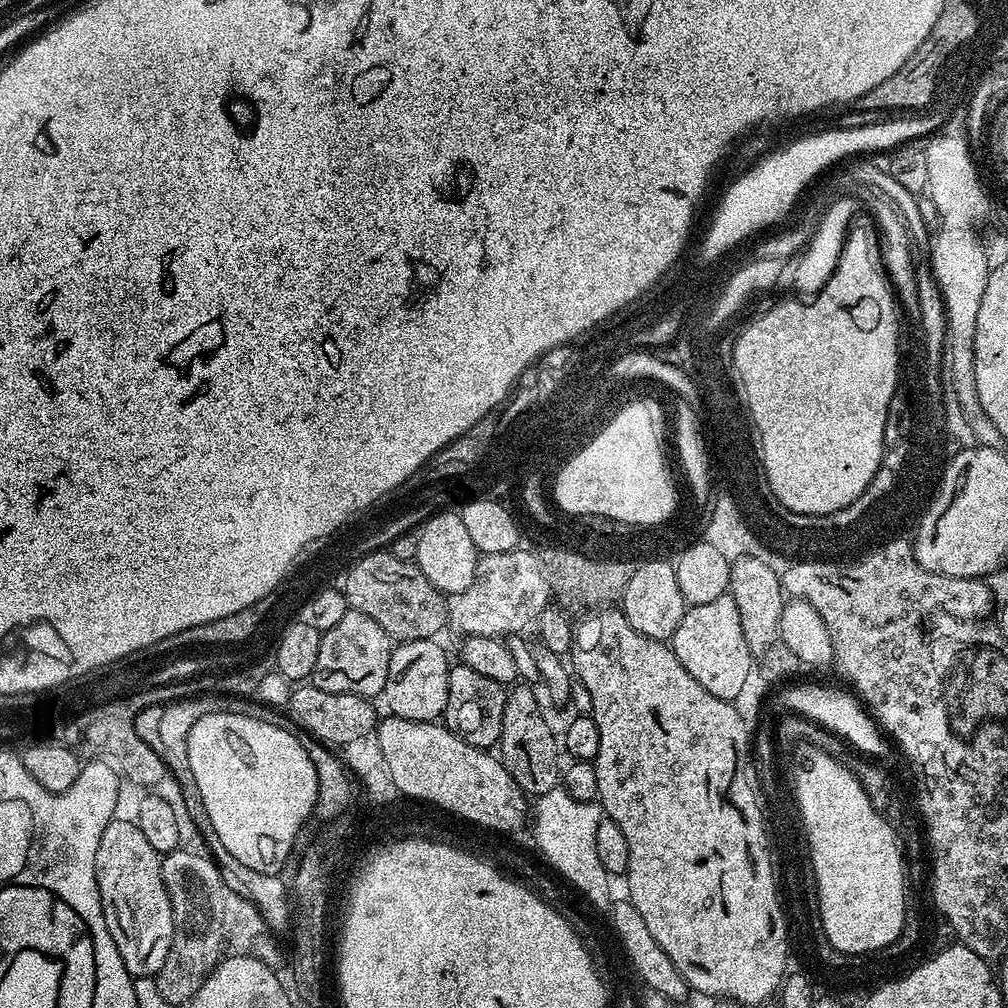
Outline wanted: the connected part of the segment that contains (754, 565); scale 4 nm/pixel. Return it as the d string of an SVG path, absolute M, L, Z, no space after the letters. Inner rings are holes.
M748 555L731 560L729 572L729 595L735 599L741 619L742 634L754 656L766 653L779 639L781 614L784 612L786 596L777 570L763 556Z

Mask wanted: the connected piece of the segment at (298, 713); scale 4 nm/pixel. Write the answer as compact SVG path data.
M304 682L291 689L286 712L301 733L311 736L323 745L350 746L356 738L375 733L378 727L378 715L376 716L376 708L372 704L375 703L366 696L334 694L326 690L318 690L310 682Z

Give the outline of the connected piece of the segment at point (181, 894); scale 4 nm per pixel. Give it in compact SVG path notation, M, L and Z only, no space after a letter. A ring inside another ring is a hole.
M169 852L161 859L162 882L174 910L174 942L170 954L162 962L162 970L154 978L156 992L168 1004L187 1005L198 994L202 982L222 959L224 939L224 901L226 877L211 856L200 852Z

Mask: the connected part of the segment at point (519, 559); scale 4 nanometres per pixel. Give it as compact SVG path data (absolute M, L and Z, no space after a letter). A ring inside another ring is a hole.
M521 546L514 550L506 550L502 554L483 554L476 561L474 582L466 586L466 590L455 593L448 600L448 624L454 631L466 636L494 636L507 638L523 633L524 627L537 619L540 611L550 604L553 595L549 584L549 574L546 564L535 551L527 552L527 547Z

